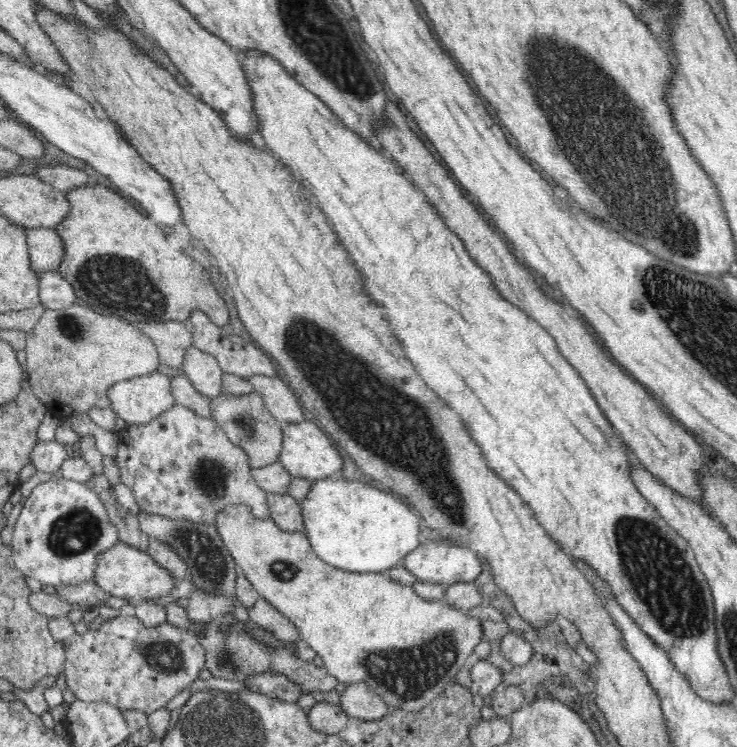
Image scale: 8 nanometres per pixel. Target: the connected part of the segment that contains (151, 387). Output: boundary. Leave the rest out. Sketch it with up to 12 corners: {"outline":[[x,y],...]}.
{"outline":[[154,371],[107,388],[127,426],[176,403],[169,378]]}

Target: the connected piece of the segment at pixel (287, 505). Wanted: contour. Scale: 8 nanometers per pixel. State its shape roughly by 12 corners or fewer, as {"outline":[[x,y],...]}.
{"outline":[[267,493],[270,519],[281,530],[304,532],[298,501]]}

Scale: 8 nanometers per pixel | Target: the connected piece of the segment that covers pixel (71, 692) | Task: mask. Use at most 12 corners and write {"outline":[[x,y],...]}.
{"outline":[[130,614],[70,634],[70,698],[150,714],[198,678],[192,629]]}

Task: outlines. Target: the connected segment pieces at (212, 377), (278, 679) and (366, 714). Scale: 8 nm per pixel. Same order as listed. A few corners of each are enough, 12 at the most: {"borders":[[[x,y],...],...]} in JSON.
{"borders":[[[190,345],[181,369],[210,400],[222,394],[218,361]],[[260,674],[247,690],[296,702],[303,691],[284,675]],[[365,682],[339,695],[342,710],[359,722],[380,719],[387,704]]]}

